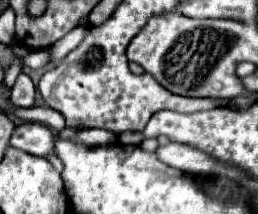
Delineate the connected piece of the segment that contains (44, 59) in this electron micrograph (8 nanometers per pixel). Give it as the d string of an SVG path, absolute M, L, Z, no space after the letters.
M34 50L34 52L30 52L30 56L26 56L22 62L24 62L26 66L30 66L30 68L50 66L50 50Z

